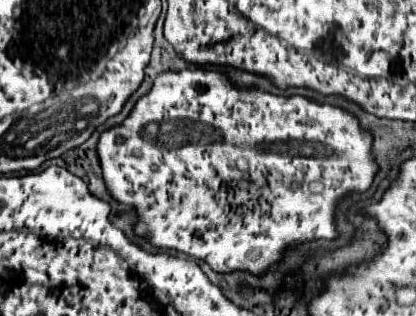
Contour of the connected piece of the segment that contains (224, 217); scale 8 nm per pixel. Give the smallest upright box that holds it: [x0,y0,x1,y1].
[97,69,377,275]

